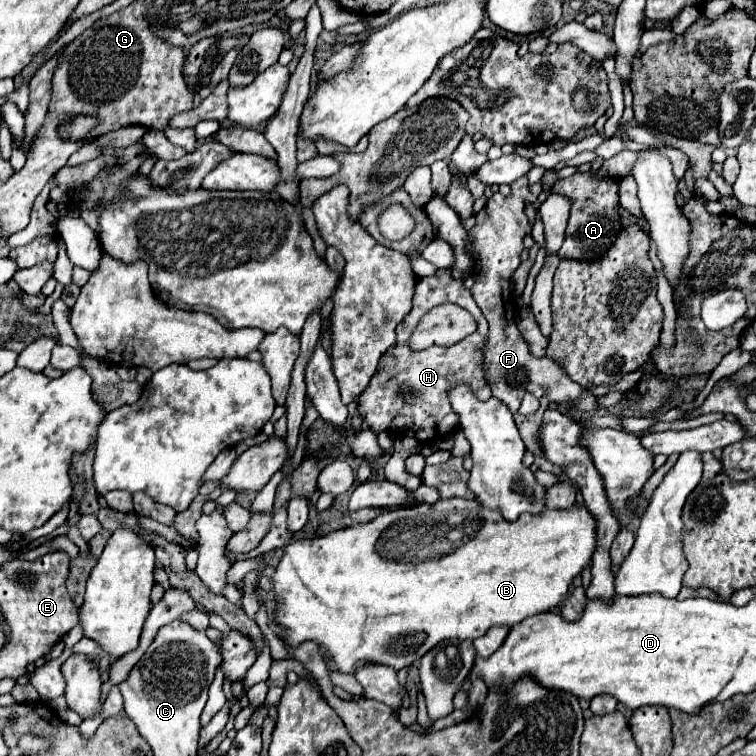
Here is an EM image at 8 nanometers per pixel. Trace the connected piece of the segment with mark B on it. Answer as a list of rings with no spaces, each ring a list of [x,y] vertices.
[[[439,499],[437,503],[429,505],[415,505],[409,509],[397,507],[383,515],[377,515],[369,523],[357,523],[347,529],[331,531],[323,537],[315,539],[297,539],[289,543],[283,549],[283,557],[273,573],[273,593],[275,593],[275,611],[273,611],[273,623],[283,627],[283,633],[279,635],[289,647],[299,647],[303,641],[313,641],[319,647],[327,651],[331,657],[331,671],[341,673],[355,673],[355,667],[359,661],[363,663],[381,663],[389,665],[393,669],[405,669],[411,665],[417,665],[419,659],[433,649],[443,639],[477,639],[487,633],[489,627],[495,625],[515,625],[527,617],[533,617],[537,613],[545,613],[553,607],[557,607],[569,591],[569,585],[577,573],[581,573],[587,565],[591,565],[591,555],[595,551],[595,519],[591,519],[591,513],[585,505],[571,507],[571,511],[551,511],[543,513],[539,519],[535,515],[521,515],[515,523],[507,523],[505,519],[499,519],[497,511],[487,511],[487,507],[479,507],[473,499]]]

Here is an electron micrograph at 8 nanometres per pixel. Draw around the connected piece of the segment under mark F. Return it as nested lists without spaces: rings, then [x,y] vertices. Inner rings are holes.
[[[521,177],[515,183],[511,183],[509,197],[505,197],[501,193],[493,193],[493,197],[487,201],[487,205],[477,213],[477,223],[473,227],[473,239],[471,239],[475,245],[475,257],[477,257],[474,269],[473,297],[489,321],[489,343],[485,347],[485,371],[487,371],[489,387],[493,389],[493,397],[503,401],[509,407],[509,411],[513,413],[515,425],[521,433],[526,449],[534,455],[542,456],[539,429],[541,429],[541,419],[543,419],[543,414],[549,403],[561,402],[584,412],[598,408],[597,397],[589,393],[589,390],[579,387],[575,381],[571,381],[567,377],[567,373],[555,361],[551,361],[547,357],[543,357],[543,359],[533,357],[529,351],[529,345],[517,331],[517,325],[515,325],[517,305],[511,297],[509,279],[521,263],[523,237],[529,235],[529,231],[531,231],[531,225],[527,223],[525,207],[529,203],[537,201],[537,197],[529,191],[529,185],[521,187],[521,183],[527,183],[527,177]],[[525,391],[531,391],[541,401],[541,407],[533,415],[517,413]]]

